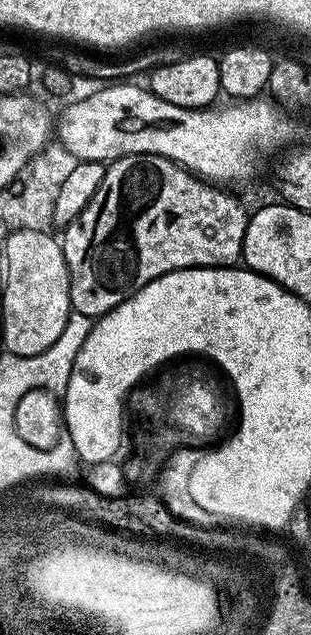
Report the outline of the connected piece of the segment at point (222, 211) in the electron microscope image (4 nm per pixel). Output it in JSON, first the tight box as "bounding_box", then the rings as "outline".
{"bounding_box":[61,154,249,320],"outline":[[[130,154],[124,158],[117,158],[107,166],[105,176],[93,192],[89,204],[79,214],[75,221],[69,223],[62,231],[61,243],[64,252],[65,264],[68,266],[69,284],[71,285],[71,309],[76,314],[84,314],[93,320],[98,320],[103,315],[109,313],[113,308],[117,308],[125,299],[131,298],[138,290],[145,288],[154,278],[160,278],[163,274],[168,274],[174,270],[192,270],[194,266],[235,266],[240,261],[243,253],[243,241],[245,240],[245,228],[249,210],[246,210],[233,195],[230,189],[220,188],[194,174],[189,170],[170,162],[167,158],[162,158],[156,154]]]}

